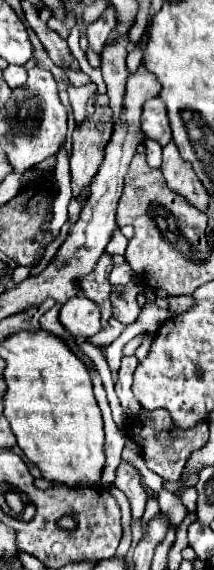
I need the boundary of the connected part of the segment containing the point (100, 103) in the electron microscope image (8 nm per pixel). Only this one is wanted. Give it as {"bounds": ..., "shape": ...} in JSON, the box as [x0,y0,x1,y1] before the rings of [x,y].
{"bounds":[68,95,112,225],"shape":[[[96,95],[94,115],[88,117],[80,127],[74,129],[72,135],[72,157],[70,157],[70,177],[72,177],[72,201],[68,205],[68,221],[74,225],[80,217],[80,209],[84,207],[84,201],[80,201],[80,195],[90,189],[92,177],[96,177],[96,169],[100,169],[100,163],[104,159],[104,147],[110,141],[112,135],[112,109],[108,105],[108,95]]]}

